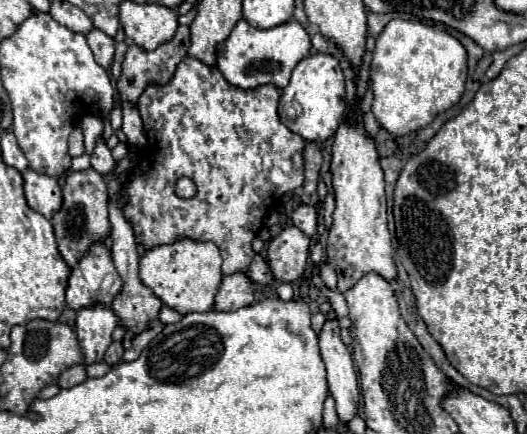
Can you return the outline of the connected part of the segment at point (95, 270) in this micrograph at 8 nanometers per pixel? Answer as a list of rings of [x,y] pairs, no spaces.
[[[99,240],[89,246],[89,252],[71,266],[65,302],[79,310],[93,304],[99,296],[103,304],[111,304],[123,288],[123,280],[113,266],[111,250]]]

